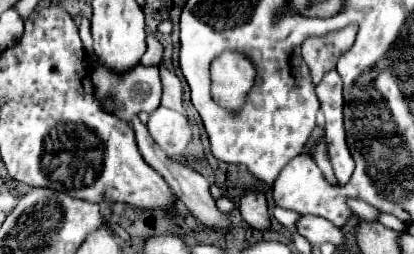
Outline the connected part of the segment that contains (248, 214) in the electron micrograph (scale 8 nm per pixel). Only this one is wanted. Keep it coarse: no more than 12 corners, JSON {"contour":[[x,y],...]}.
{"contour":[[245,190],[239,210],[257,230],[269,228],[263,192]]}

